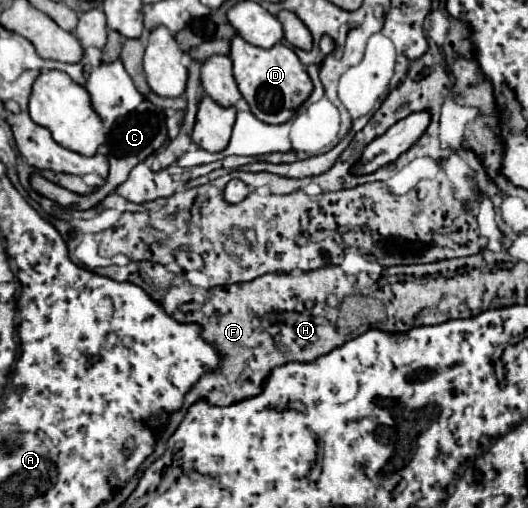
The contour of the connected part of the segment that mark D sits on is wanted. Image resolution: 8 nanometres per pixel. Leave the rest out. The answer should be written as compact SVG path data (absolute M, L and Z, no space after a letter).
M236 35L232 39L230 59L234 63L234 79L238 83L242 97L250 105L250 111L264 123L280 125L290 121L296 115L298 107L312 93L312 81L306 73L306 67L300 63L298 55L282 43L276 43L270 49L262 49L250 45L240 35Z

